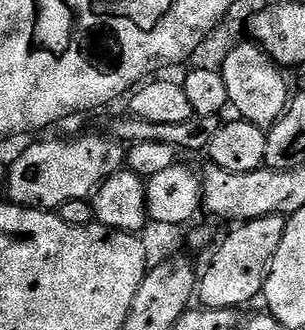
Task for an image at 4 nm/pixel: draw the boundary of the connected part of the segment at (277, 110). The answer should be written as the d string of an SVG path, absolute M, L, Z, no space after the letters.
M257 44L238 45L220 64L220 72L227 88L229 108L235 109L237 116L243 121L251 121L253 125L269 127L275 125L286 112L287 94L282 94L283 70L274 64Z

